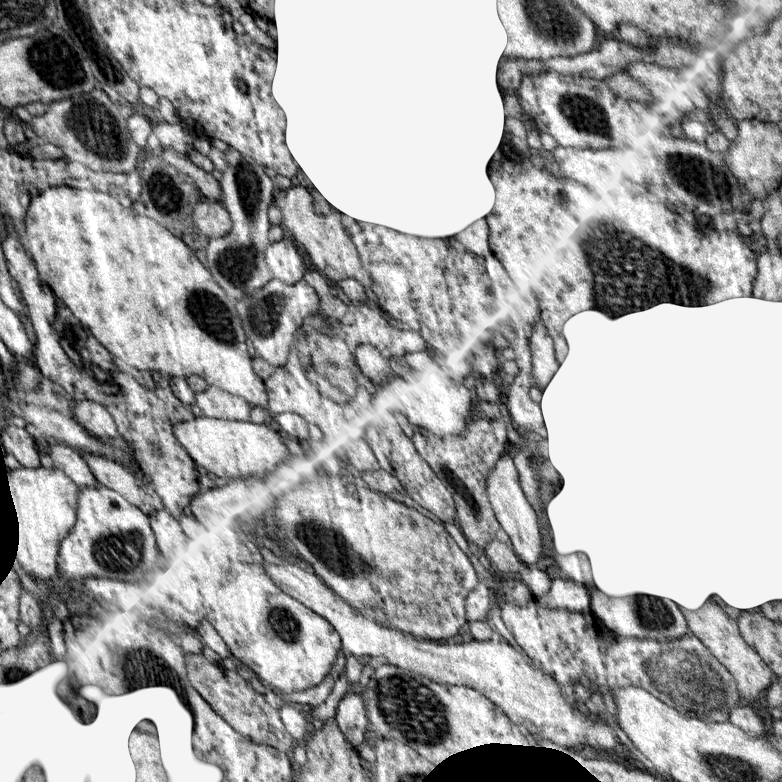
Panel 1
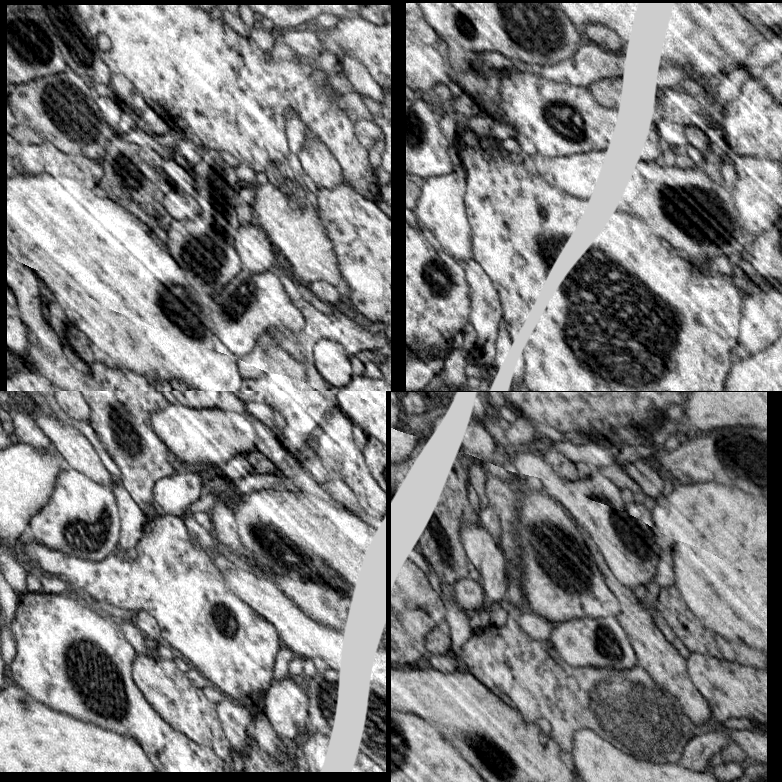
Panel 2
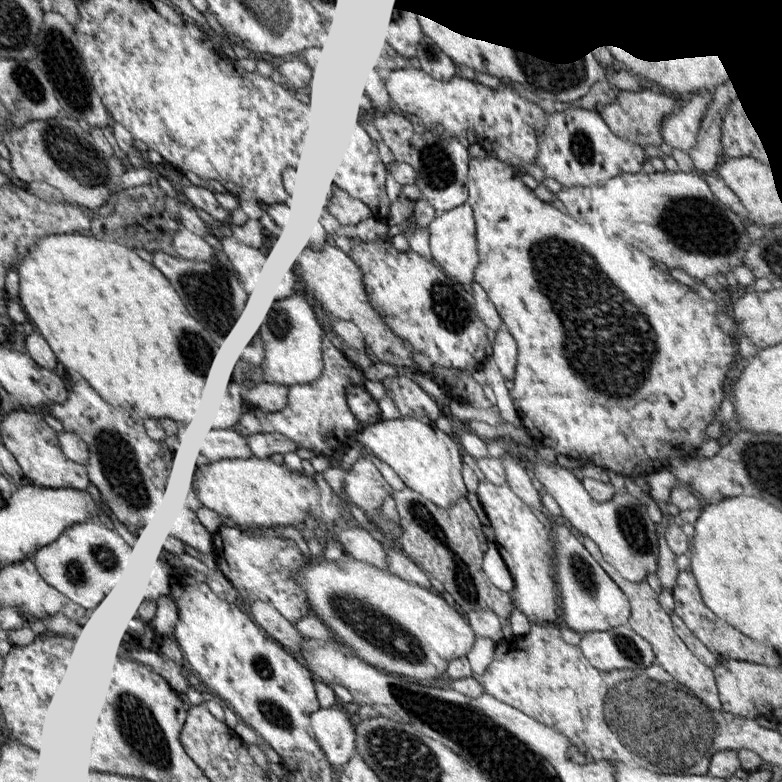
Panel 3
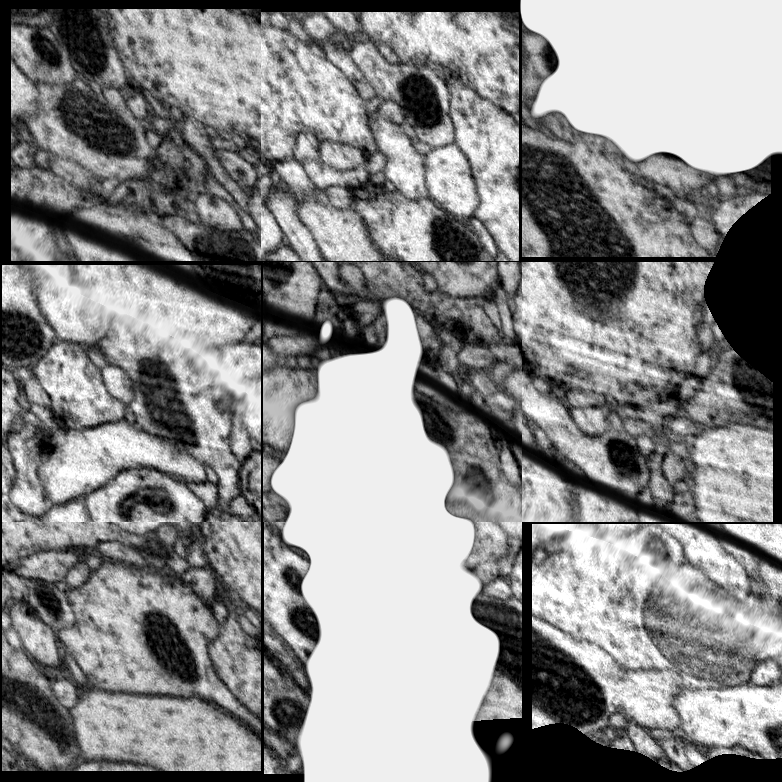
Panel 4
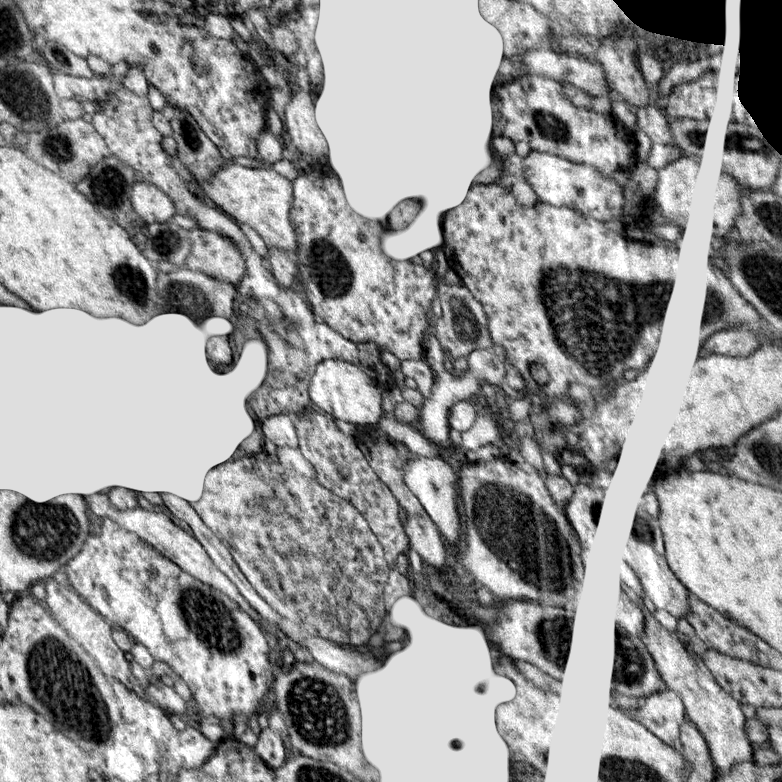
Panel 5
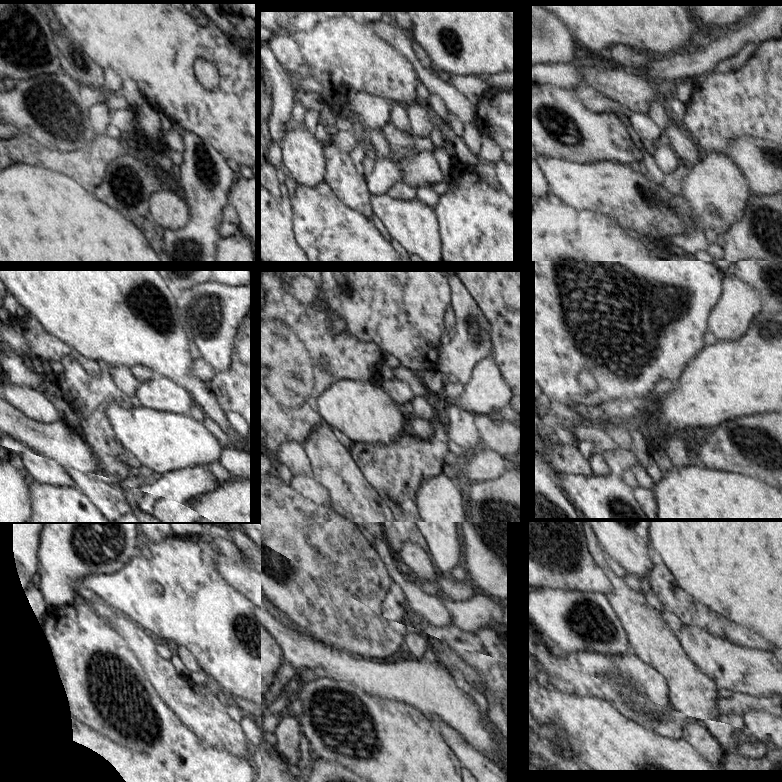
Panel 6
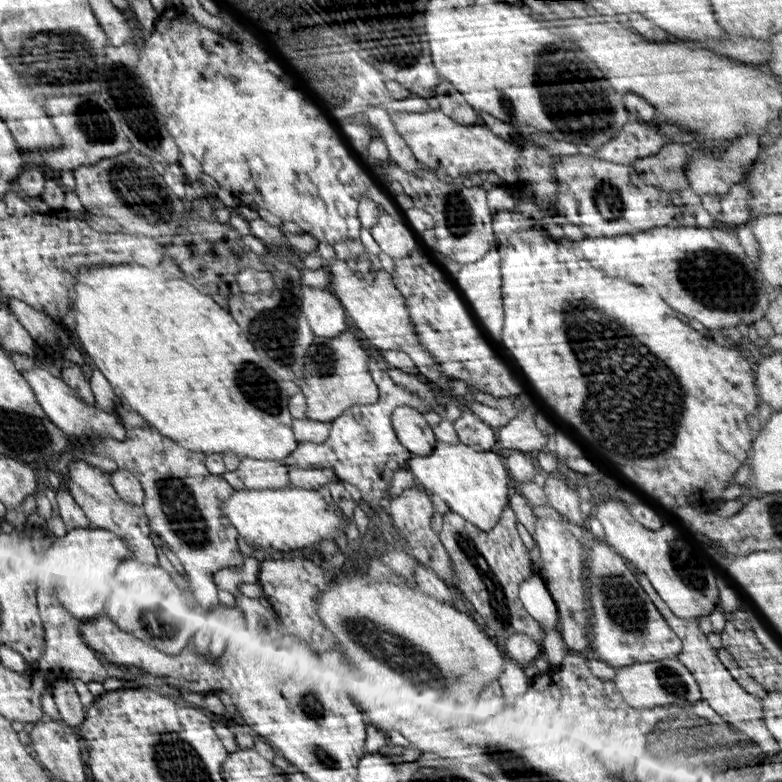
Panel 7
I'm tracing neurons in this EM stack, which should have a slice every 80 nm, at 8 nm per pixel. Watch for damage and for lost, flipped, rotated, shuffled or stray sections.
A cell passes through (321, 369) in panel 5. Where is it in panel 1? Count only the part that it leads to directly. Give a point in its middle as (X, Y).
(430, 399)

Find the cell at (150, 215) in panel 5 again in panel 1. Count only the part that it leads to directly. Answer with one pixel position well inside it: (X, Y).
(213, 219)

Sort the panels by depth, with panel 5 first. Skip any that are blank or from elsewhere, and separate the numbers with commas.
5, 6, 1, 2, 7, 3, 4

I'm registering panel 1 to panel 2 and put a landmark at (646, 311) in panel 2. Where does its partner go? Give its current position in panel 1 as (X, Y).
(666, 281)

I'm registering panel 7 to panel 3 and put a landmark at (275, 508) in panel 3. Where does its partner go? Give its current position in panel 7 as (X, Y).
(321, 540)

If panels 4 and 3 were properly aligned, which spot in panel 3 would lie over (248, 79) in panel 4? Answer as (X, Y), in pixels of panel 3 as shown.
(226, 127)

